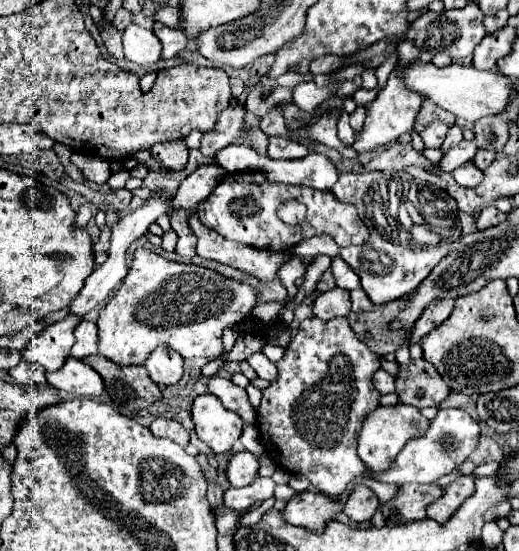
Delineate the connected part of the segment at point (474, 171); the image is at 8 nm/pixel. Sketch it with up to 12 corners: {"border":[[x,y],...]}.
{"border":[[473,162],[453,170],[455,182],[463,188],[475,188],[483,172]]}

